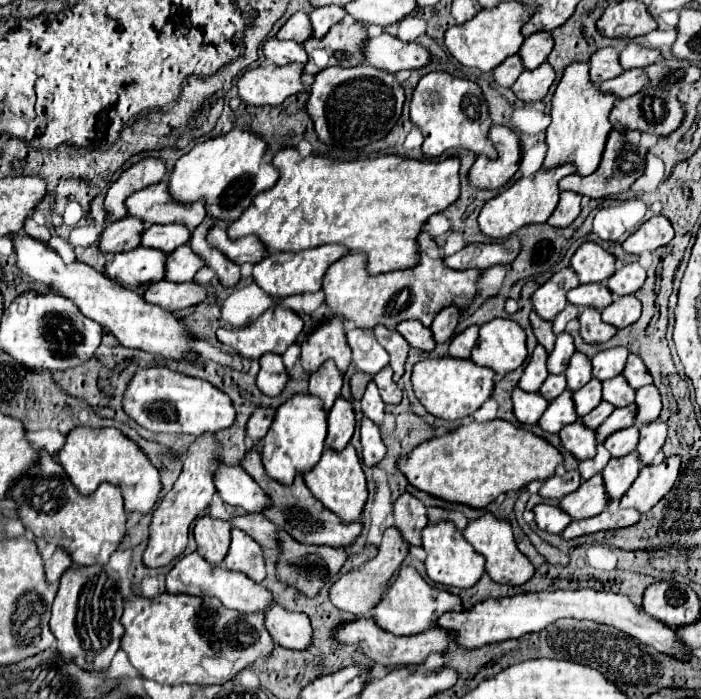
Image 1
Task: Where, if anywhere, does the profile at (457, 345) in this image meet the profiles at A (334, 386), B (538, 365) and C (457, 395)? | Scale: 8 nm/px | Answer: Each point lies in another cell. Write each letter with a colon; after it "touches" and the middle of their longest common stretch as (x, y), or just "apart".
A: apart
B: apart
C: touches (457, 358)

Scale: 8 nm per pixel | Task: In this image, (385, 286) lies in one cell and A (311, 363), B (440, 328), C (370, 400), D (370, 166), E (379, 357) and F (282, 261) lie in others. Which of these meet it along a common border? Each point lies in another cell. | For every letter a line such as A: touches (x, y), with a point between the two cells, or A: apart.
A: touches (337, 315)
B: touches (442, 310)
C: apart
D: touches (394, 270)
E: touches (364, 328)
F: touches (329, 267)

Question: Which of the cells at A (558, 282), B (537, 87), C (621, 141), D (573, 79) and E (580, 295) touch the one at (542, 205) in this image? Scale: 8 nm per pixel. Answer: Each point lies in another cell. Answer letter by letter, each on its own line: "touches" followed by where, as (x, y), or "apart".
A: apart
B: apart
C: touches (562, 178)
D: touches (562, 165)
E: apart

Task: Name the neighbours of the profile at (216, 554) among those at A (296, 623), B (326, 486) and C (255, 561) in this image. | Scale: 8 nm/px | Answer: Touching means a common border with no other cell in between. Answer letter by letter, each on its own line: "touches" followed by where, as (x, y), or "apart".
A: apart
B: apart
C: touches (228, 546)

